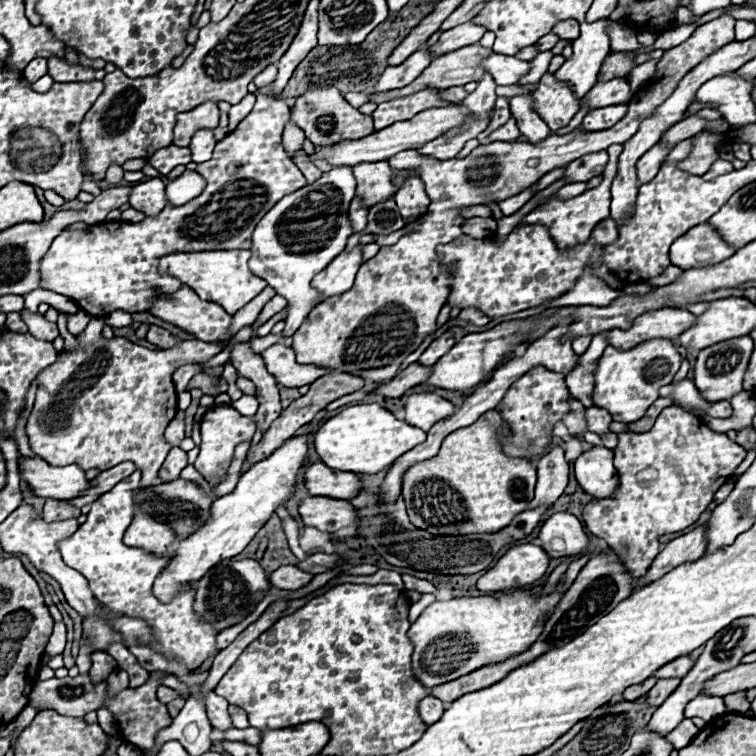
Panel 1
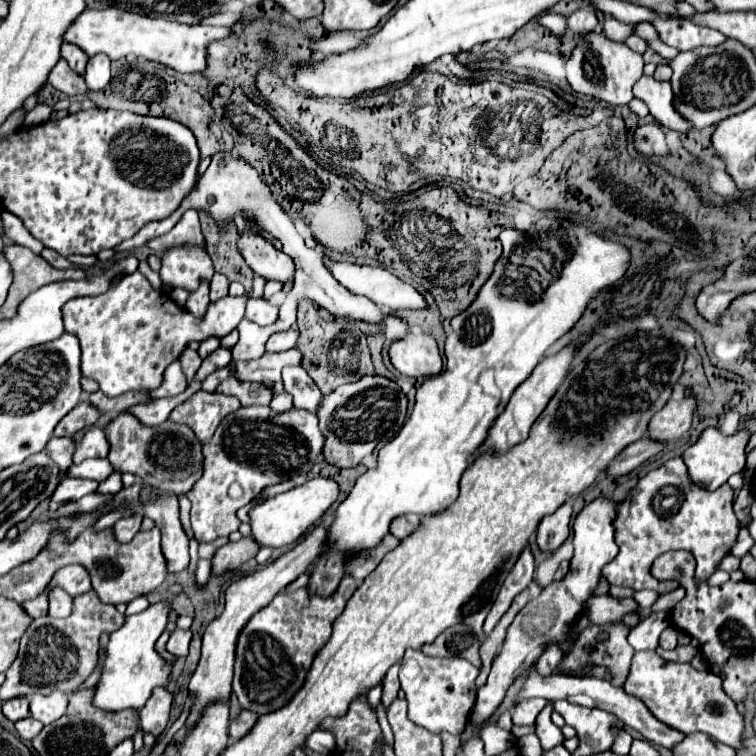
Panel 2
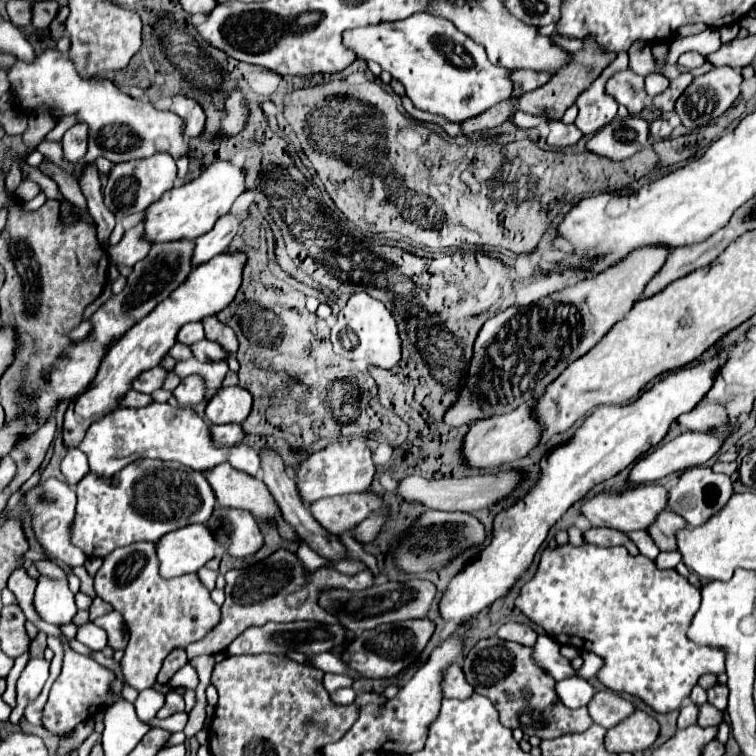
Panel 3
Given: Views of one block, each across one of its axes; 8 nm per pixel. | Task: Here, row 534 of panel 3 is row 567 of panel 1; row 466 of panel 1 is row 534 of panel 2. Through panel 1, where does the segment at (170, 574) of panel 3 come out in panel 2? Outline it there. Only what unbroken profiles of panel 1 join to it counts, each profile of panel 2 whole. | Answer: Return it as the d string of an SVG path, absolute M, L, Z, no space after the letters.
M314 478L288 492L276 494L264 500L262 504L256 504L248 512L250 526L252 526L252 538L260 546L270 546L270 548L292 546L308 528L312 528L322 518L322 514L332 506L336 498L338 498L338 484L330 478Z

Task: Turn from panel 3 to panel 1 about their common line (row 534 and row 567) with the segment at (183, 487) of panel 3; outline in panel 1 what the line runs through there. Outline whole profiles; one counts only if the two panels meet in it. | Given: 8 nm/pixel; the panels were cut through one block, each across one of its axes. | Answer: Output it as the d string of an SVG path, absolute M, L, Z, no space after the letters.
M136 470L132 476L124 478L116 484L110 492L102 494L92 506L86 516L86 522L66 540L60 542L60 552L64 562L86 576L90 582L92 594L100 604L114 610L114 614L124 614L130 618L142 618L152 626L154 644L152 648L172 654L174 658L182 660L188 668L198 668L208 656L216 654L216 632L212 626L194 614L194 588L178 594L172 602L162 604L152 596L152 584L156 576L166 568L168 556L152 556L138 548L130 548L122 542L126 528L132 522L134 504L132 492L140 484L141 472Z

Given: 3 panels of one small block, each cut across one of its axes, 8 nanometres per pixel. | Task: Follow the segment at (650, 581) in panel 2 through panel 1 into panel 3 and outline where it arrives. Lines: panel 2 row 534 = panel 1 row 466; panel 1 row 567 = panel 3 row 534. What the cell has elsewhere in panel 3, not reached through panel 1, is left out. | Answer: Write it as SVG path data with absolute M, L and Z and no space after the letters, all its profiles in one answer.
M638 530L638 532L628 532L626 534L636 546L638 546L638 550L640 550L640 554L644 554L644 556L648 556L650 560L656 560L656 556L660 554L660 550L656 548L656 544L654 544L654 540L650 538L650 534L646 532L646 530Z

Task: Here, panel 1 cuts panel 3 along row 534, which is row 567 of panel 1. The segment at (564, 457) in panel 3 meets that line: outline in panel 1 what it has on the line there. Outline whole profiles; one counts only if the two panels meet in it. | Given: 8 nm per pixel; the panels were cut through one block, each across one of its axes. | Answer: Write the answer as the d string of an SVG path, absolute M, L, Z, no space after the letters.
M536 544L512 546L496 566L476 582L476 588L482 592L502 592L526 586L546 574L548 560L546 552Z

